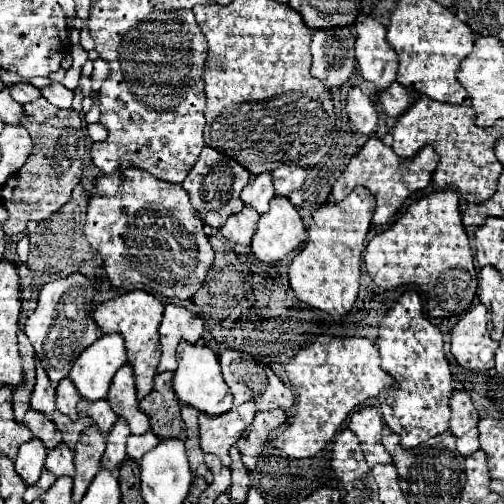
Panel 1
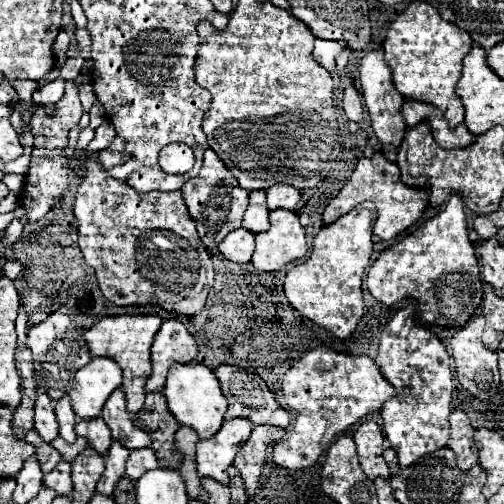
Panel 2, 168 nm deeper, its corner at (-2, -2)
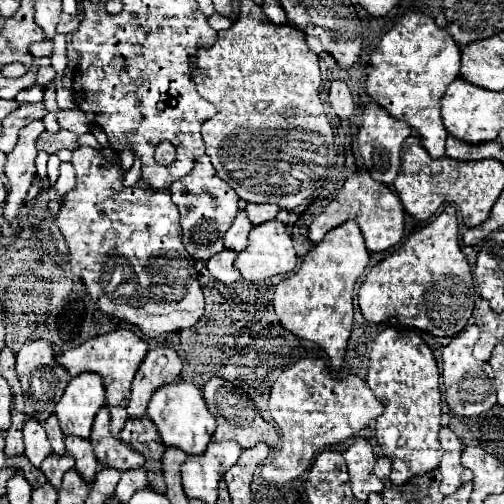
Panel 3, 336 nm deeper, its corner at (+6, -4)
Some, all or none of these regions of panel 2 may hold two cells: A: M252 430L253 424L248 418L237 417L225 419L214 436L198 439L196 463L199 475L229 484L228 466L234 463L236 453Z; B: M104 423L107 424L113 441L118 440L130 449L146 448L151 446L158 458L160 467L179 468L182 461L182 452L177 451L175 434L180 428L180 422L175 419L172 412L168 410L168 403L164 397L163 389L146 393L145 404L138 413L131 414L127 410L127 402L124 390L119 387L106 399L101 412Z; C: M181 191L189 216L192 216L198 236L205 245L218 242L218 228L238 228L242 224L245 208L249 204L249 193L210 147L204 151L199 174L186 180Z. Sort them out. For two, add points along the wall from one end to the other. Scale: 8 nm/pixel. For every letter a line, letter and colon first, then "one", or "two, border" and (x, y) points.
A: one
B: two, border (133, 415), (135, 422), (148, 433), (151, 445)
C: one

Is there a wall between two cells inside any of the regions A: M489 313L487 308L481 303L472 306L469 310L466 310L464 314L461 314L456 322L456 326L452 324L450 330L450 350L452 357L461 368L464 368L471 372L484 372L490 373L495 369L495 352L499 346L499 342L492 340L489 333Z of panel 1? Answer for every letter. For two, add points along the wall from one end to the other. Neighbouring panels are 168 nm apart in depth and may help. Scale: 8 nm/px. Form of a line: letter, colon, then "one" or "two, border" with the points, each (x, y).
A: one

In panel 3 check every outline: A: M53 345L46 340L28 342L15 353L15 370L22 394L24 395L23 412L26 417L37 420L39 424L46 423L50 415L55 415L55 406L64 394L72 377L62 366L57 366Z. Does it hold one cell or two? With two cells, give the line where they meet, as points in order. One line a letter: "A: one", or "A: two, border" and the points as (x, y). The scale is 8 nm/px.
A: one

